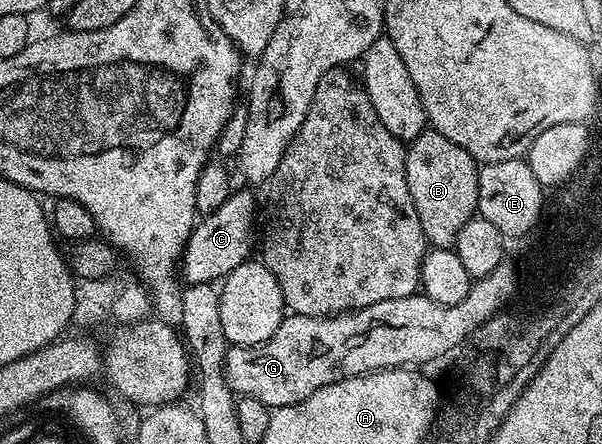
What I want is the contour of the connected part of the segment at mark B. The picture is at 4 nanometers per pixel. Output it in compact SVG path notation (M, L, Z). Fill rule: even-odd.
M427 129L409 140L406 147L408 193L412 193L412 205L416 205L416 217L420 217L420 225L431 248L453 248L460 231L468 225L470 219L475 218L478 210L479 168L479 164L467 151L460 149L460 145L448 141L448 137L444 137L439 131Z

